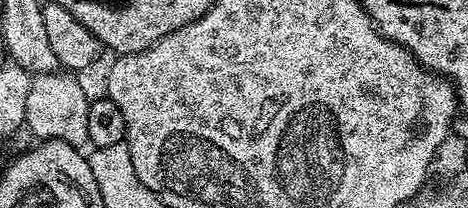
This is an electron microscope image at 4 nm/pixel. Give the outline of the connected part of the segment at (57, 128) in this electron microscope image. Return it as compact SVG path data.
M67 71L40 73L32 76L29 100L25 103L25 129L39 141L64 141L76 147L88 144L89 107L91 101L78 81Z

